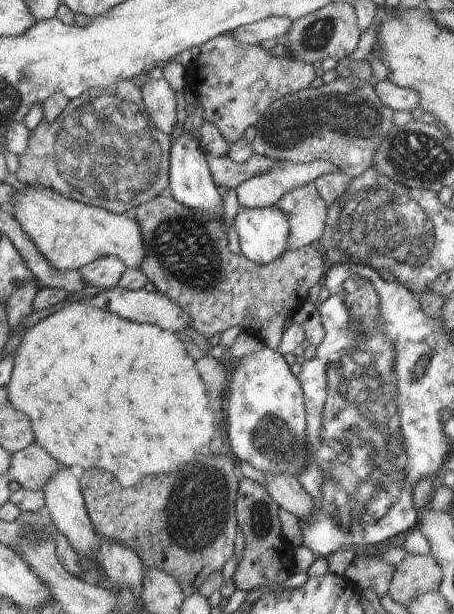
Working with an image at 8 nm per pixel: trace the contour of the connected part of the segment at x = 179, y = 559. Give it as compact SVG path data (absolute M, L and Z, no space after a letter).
M232 454L225 456L197 456L185 468L177 468L169 476L145 478L149 484L123 487L107 470L85 469L80 479L81 492L86 509L98 536L118 540L130 548L142 560L145 567L153 567L173 576L185 597L199 591L199 586L212 572L222 570L234 554L235 536L238 529L235 499L238 488L238 460Z

